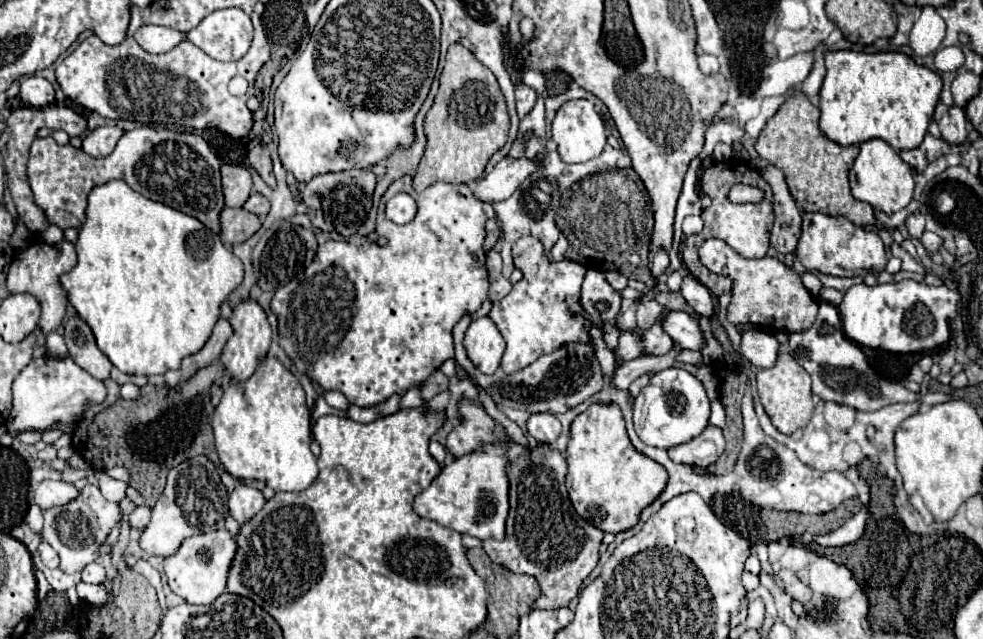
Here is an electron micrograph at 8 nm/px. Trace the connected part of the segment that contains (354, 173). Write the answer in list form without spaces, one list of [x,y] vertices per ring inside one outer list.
[[[348,169],[340,173],[324,173],[306,183],[302,191],[302,201],[308,207],[308,217],[312,227],[322,231],[336,231],[344,237],[354,235],[366,221],[372,209],[372,195],[376,187],[376,175],[372,169]]]

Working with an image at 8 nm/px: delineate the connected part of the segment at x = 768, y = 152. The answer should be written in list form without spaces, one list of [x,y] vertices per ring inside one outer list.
[[[800,91],[792,93],[760,133],[756,141],[758,155],[784,171],[790,195],[796,199],[802,211],[818,211],[832,217],[842,215],[860,227],[876,225],[874,209],[868,203],[854,199],[848,185],[848,171],[858,155],[858,147],[844,147],[830,141],[826,135],[822,135],[818,119],[820,109]]]

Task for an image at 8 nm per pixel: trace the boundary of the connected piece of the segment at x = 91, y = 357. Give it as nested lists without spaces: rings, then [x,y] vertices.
[[[78,315],[70,317],[64,323],[64,341],[68,345],[70,357],[92,377],[104,381],[110,377],[112,363],[110,359],[98,349],[92,329],[86,325],[84,319]]]

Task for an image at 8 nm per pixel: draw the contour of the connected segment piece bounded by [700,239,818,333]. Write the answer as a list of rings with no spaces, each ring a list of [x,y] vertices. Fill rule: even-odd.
[[[708,239],[700,249],[700,261],[718,275],[732,279],[731,301],[726,319],[734,325],[752,323],[782,329],[784,333],[798,333],[810,329],[818,313],[818,301],[802,285],[800,277],[776,257],[744,259],[730,249],[722,239]]]

